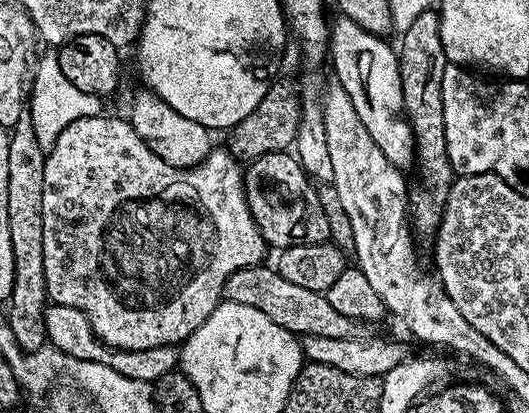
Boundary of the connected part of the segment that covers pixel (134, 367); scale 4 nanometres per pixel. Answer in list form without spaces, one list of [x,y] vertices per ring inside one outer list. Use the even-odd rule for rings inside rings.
[[[50,302],[45,308],[45,334],[48,342],[58,347],[71,357],[79,357],[79,361],[95,361],[99,365],[107,365],[123,377],[131,377],[135,381],[156,384],[159,377],[178,370],[179,351],[176,346],[155,347],[153,349],[119,349],[108,347],[91,329],[91,321],[87,321],[84,311],[71,305],[59,305]]]

